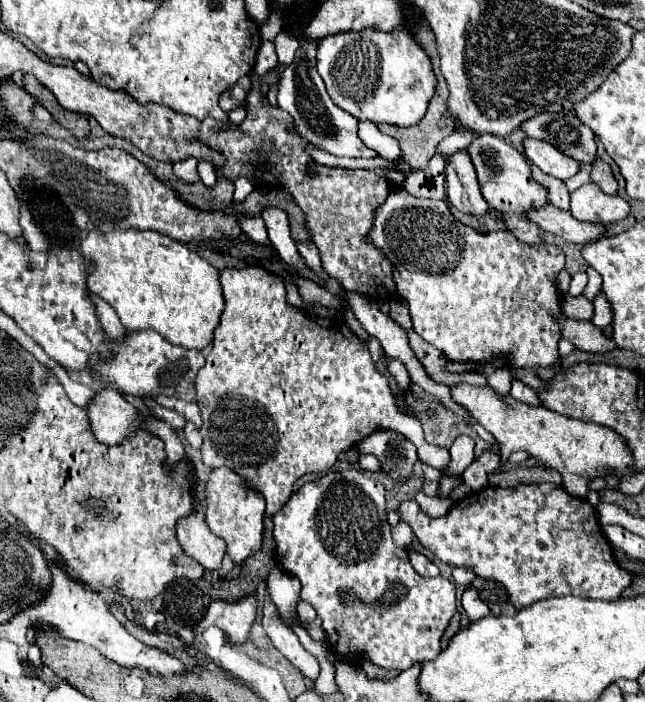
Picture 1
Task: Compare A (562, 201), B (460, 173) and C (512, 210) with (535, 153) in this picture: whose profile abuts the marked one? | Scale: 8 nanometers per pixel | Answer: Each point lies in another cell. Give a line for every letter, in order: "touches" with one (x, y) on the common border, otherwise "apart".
A: touches (546, 172)
B: apart
C: touches (526, 158)

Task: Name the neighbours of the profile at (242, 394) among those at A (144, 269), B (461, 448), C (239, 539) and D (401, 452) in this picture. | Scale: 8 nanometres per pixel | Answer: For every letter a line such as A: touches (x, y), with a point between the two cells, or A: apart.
A: touches (223, 305)
B: touches (448, 460)
C: touches (244, 484)
D: touches (397, 432)

